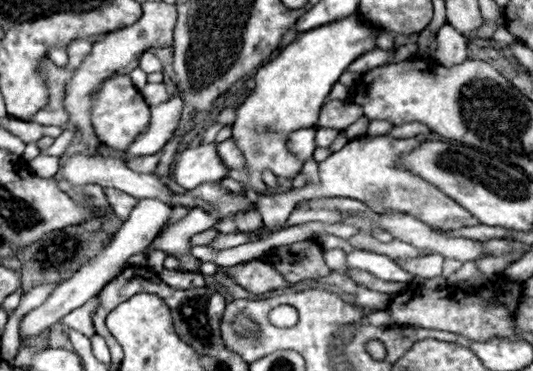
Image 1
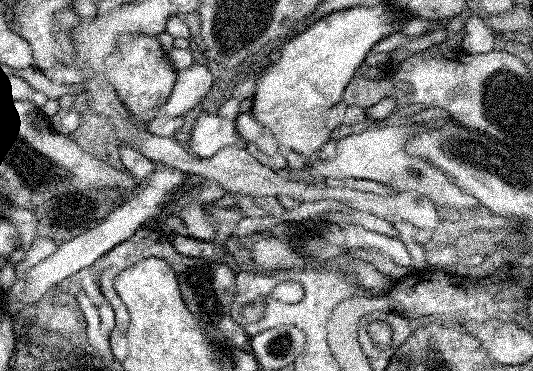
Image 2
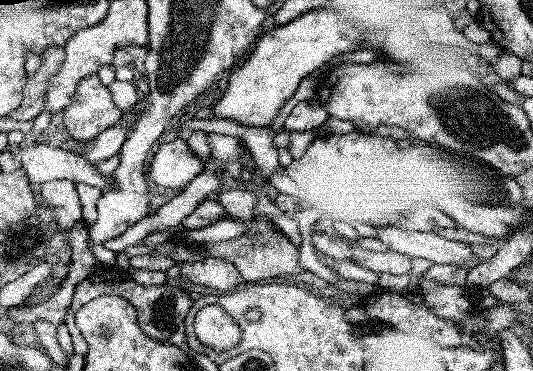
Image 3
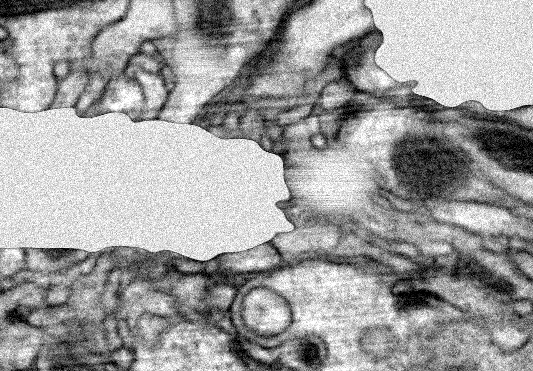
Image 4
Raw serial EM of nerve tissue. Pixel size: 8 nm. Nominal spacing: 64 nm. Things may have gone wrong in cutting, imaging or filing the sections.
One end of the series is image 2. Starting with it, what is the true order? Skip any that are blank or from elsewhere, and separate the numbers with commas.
2, 1, 3, 4

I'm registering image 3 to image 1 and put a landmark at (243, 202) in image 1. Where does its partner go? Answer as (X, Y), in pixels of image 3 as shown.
(212, 200)

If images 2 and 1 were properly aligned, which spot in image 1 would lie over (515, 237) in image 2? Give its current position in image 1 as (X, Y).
(504, 244)

